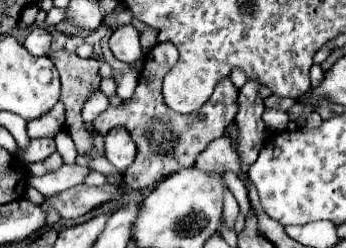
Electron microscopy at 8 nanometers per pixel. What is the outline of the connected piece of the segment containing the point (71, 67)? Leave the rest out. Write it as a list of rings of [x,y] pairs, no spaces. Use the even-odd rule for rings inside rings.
[[[59,52],[55,58],[53,58],[53,64],[61,76],[61,102],[65,104],[65,110],[67,110],[67,120],[65,120],[65,132],[73,138],[75,146],[77,146],[77,152],[79,154],[87,154],[91,148],[93,148],[93,134],[85,128],[85,122],[81,120],[81,108],[83,104],[87,102],[87,98],[99,90],[99,74],[97,74],[97,68],[99,68],[99,60],[83,60],[79,58],[77,54],[67,54],[67,52]]]

